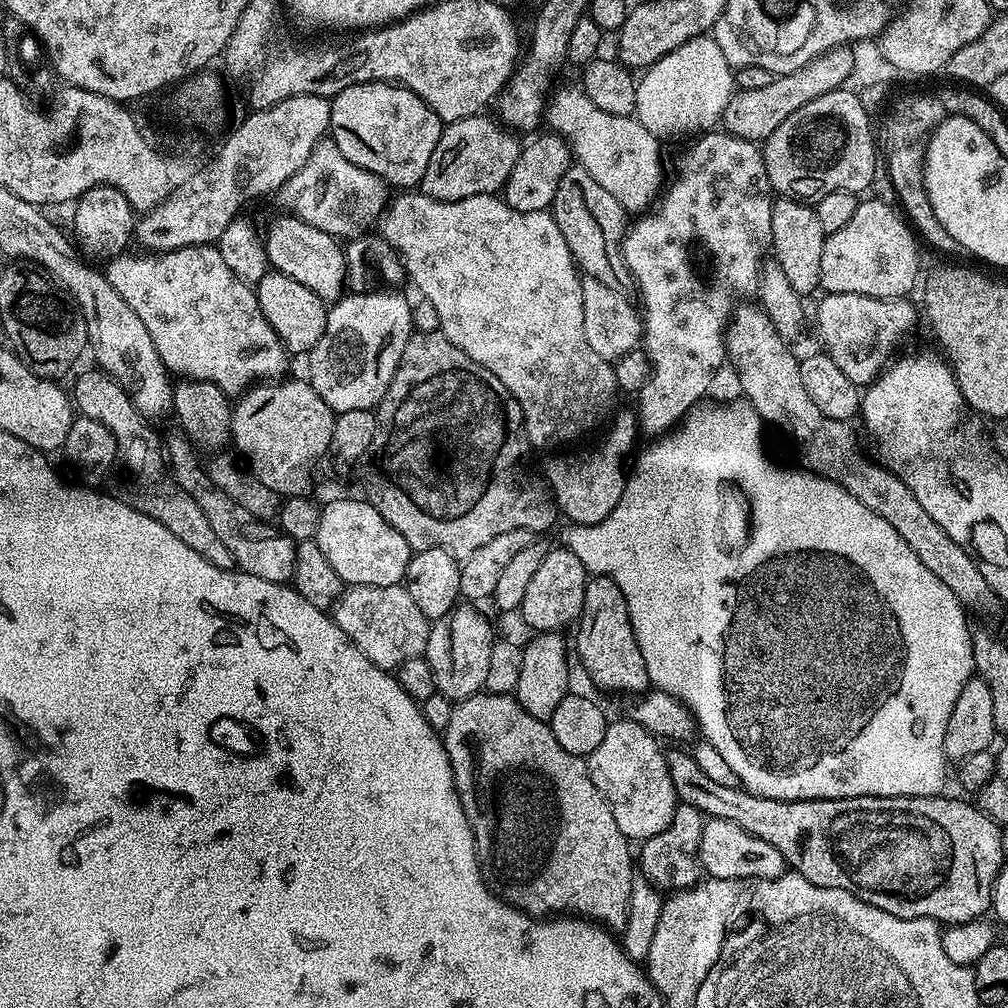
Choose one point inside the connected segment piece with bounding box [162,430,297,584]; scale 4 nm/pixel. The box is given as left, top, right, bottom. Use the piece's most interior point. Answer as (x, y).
(256, 548)

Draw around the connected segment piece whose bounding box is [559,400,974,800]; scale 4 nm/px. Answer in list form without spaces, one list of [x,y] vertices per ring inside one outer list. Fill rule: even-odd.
[[[738,400],[724,406],[701,407],[693,411],[675,430],[669,431],[663,437],[668,444],[700,444],[700,508],[708,508],[708,500],[712,498],[722,498],[722,487],[724,480],[748,480],[748,496],[752,499],[752,533],[748,536],[748,542],[744,549],[737,556],[731,556],[724,552],[721,538],[711,537],[708,528],[708,516],[692,516],[692,508],[676,508],[676,516],[668,516],[668,512],[662,512],[662,516],[618,516],[611,514],[600,524],[573,524],[569,523],[568,528],[560,532],[559,543],[565,548],[569,548],[583,562],[584,567],[588,569],[592,576],[609,576],[614,582],[618,582],[618,590],[622,590],[622,598],[626,598],[626,610],[630,614],[630,626],[634,630],[634,638],[638,638],[638,650],[642,650],[642,658],[646,661],[646,674],[648,683],[653,689],[665,692],[673,696],[675,700],[680,700],[684,705],[692,709],[692,715],[696,717],[696,723],[699,731],[704,732],[703,739],[722,754],[724,761],[729,764],[730,770],[734,770],[739,787],[745,792],[752,792],[755,796],[762,798],[772,798],[774,800],[845,800],[855,796],[934,796],[941,791],[944,784],[944,767],[946,761],[944,751],[942,750],[942,738],[946,738],[946,722],[950,722],[950,710],[958,702],[958,694],[962,694],[962,686],[966,686],[968,680],[974,676],[974,658],[972,657],[972,628],[966,617],[966,610],[950,594],[950,586],[945,586],[922,562],[918,562],[918,554],[910,550],[906,542],[902,542],[902,534],[886,522],[874,510],[862,506],[854,494],[850,494],[843,486],[836,483],[835,480],[827,480],[825,476],[817,476],[815,472],[801,470],[796,468],[783,468],[780,464],[775,464],[768,457],[768,452],[764,446],[764,423],[760,415],[752,410],[748,402]]]

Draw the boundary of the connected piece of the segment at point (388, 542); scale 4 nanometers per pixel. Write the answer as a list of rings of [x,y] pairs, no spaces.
[[[367,499],[332,500],[320,509],[316,545],[326,554],[326,562],[334,566],[334,574],[342,578],[345,585],[394,586],[403,581],[409,562],[412,561],[412,547],[378,514],[378,510]]]

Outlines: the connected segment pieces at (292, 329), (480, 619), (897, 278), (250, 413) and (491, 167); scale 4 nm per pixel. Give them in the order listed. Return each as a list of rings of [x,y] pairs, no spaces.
[[[275,270],[265,272],[264,277],[255,284],[254,291],[266,322],[270,322],[274,334],[278,334],[278,338],[284,343],[289,353],[307,354],[311,352],[318,338],[322,338],[326,330],[329,309],[326,301],[318,298],[314,290],[306,290],[302,282],[294,282],[294,278]]]
[[[457,606],[452,609],[448,615],[443,616],[441,620],[435,621],[429,627],[428,641],[423,657],[427,660],[430,670],[434,674],[437,692],[441,692],[447,700],[459,702],[475,696],[477,692],[484,688],[486,682],[486,670],[490,670],[490,650],[494,633],[488,625],[488,620],[479,612],[476,606]]]
[[[861,199],[858,210],[854,210],[850,222],[846,222],[842,230],[825,235],[820,288],[825,293],[841,292],[891,300],[907,297],[920,272],[917,237],[909,221],[895,207],[892,209],[880,200],[867,199]]]
[[[288,379],[260,382],[243,393],[232,405],[230,437],[242,460],[244,455],[243,463],[248,471],[281,498],[311,493],[316,463],[329,455],[337,417],[337,413],[318,398],[307,379]]]
[[[488,114],[462,118],[447,125],[438,138],[438,146],[434,146],[434,154],[430,154],[426,174],[418,185],[419,191],[443,201],[499,193],[508,181],[510,170],[514,170],[514,162],[518,162],[522,147],[519,138],[515,131],[509,130],[499,119],[492,117],[491,120]]]

